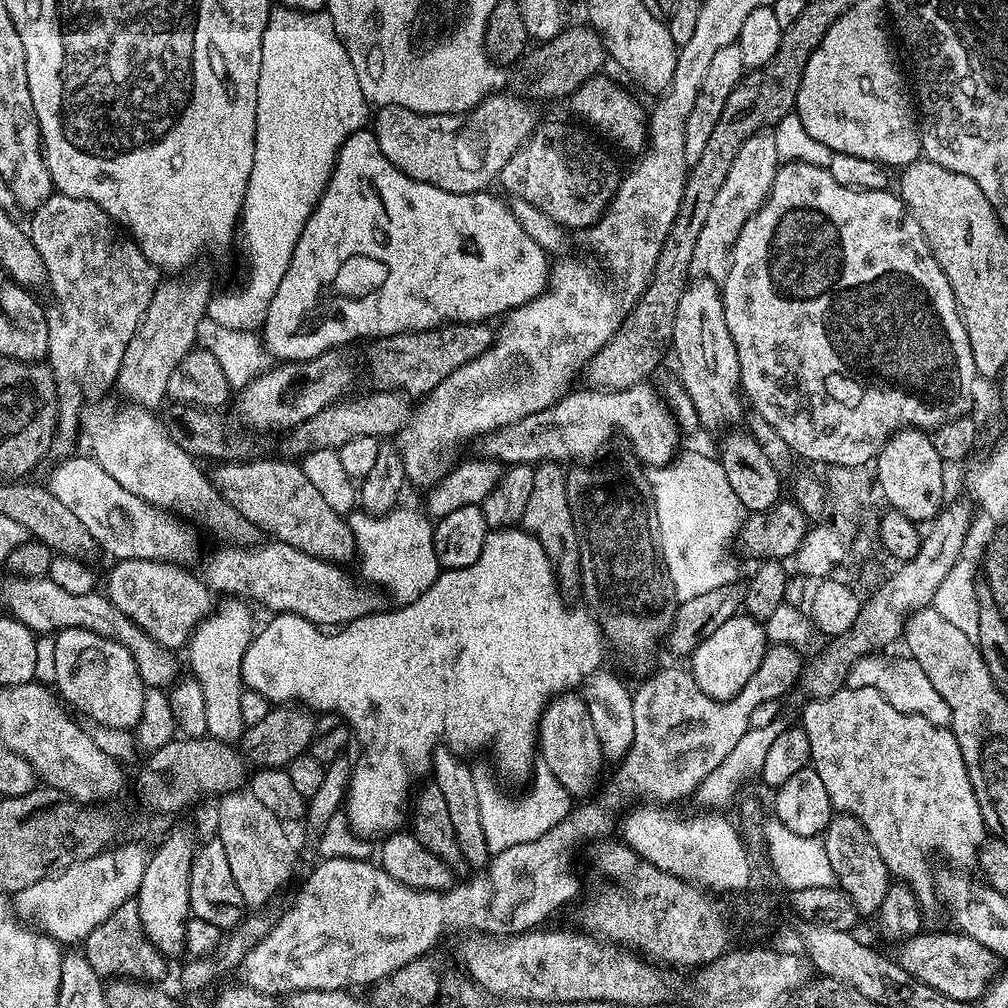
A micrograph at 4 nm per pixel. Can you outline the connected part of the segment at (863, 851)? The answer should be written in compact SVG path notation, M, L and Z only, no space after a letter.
M833 815L828 829L822 833L822 839L838 887L848 895L850 902L854 902L861 917L875 917L882 906L882 898L886 898L890 877L886 862L882 862L882 854L878 854L874 842L870 842L870 834L866 834L862 822L858 822L853 816Z

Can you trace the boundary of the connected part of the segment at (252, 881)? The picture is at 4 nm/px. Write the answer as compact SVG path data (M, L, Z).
M237 790L225 793L218 801L218 812L216 822L218 832L216 838L223 844L226 858L229 859L230 874L237 883L238 890L242 893L242 898L247 907L262 906L272 899L288 882L294 872L294 864L300 849L306 842L308 835L305 823L300 820L281 820L258 798L254 798L250 790Z

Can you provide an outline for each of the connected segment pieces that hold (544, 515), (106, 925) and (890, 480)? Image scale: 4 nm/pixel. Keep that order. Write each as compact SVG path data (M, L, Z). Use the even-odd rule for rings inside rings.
M541 462L535 465L534 487L530 489L530 499L526 502L522 527L542 542L561 589L577 587L580 584L580 547L574 518L570 514L570 498L566 498L566 472L559 463Z
M135 899L123 902L101 925L95 926L82 943L82 953L87 962L101 978L127 977L130 980L160 982L168 972L169 961L152 945L150 938L142 930L142 918L138 916L138 906Z
M902 428L884 443L874 461L874 480L880 483L880 492L888 499L887 507L901 512L917 522L931 522L945 507L944 468L946 461L938 458L931 435L922 428Z

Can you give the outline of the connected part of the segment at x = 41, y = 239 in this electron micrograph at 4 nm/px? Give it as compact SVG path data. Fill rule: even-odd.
M53 194L31 216L30 235L42 262L46 262L47 287L52 288L56 299L47 309L50 346L46 360L60 396L50 452L63 458L73 455L77 447L84 395L99 386L115 385L126 346L130 346L130 338L134 338L134 330L138 330L154 298L162 272L148 261L125 229L94 202Z

